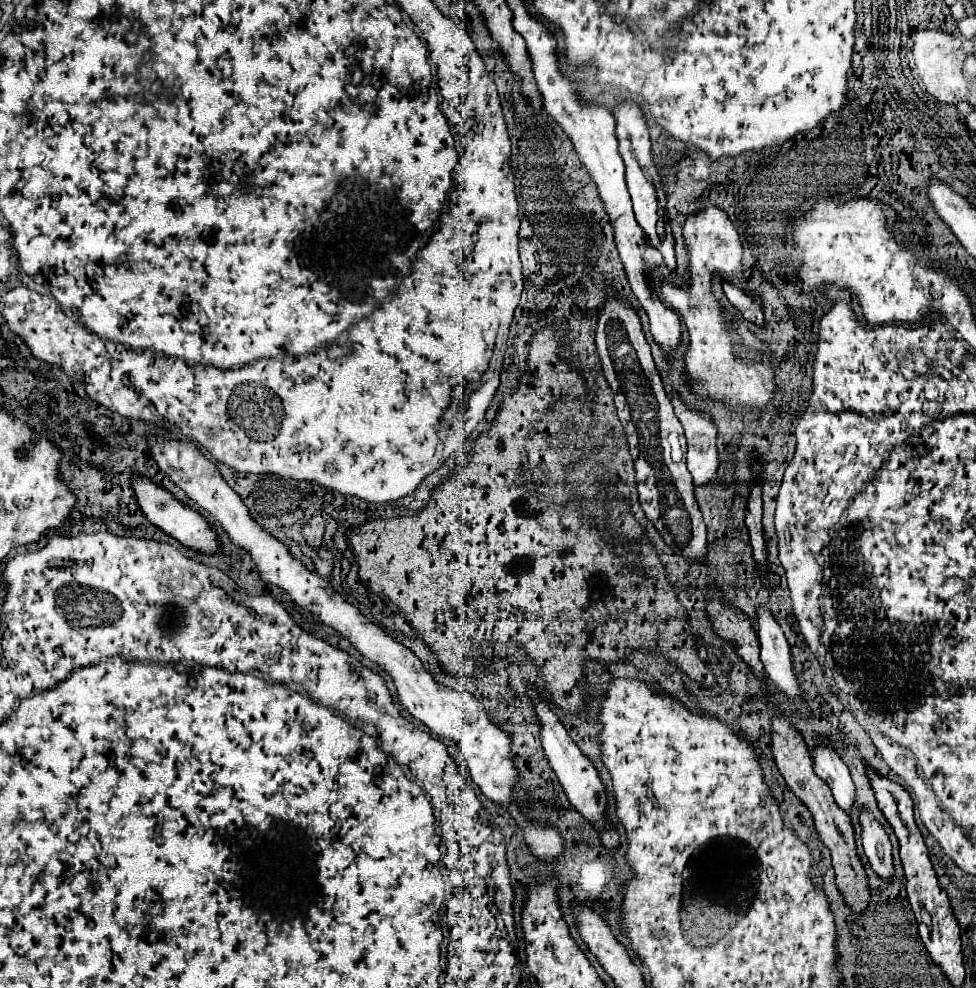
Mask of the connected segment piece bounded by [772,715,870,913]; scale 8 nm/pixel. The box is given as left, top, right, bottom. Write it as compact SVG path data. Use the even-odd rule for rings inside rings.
M782 715L772 719L772 753L774 753L774 761L778 765L780 775L786 779L788 787L792 789L792 793L804 803L808 805L814 823L816 823L816 831L822 839L822 843L830 849L832 853L832 865L836 871L836 885L840 889L840 893L844 895L846 905L854 911L854 913L864 913L870 905L870 887L868 887L868 877L864 871L864 865L856 853L856 841L854 841L854 827L850 823L850 817L836 805L832 791L828 789L828 785L814 773L812 767L812 757L806 749L806 743L802 741L802 737L796 733L796 729L790 725L790 721Z

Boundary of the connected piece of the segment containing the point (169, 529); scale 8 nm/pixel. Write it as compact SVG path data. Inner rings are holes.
M134 477L134 491L136 491L136 497L138 497L138 503L144 511L144 515L156 525L160 527L162 531L166 531L168 535L172 535L174 539L178 539L180 543L184 543L186 547L192 547L196 551L204 551L204 553L214 553L218 549L218 543L216 543L216 535L214 531L210 529L208 521L204 517L200 517L194 509L182 505L180 501L176 501L168 491L164 491L162 487L158 487L156 483L152 483L150 479L146 477Z

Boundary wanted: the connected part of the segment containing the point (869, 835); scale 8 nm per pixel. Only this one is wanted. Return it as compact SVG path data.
M870 811L860 813L860 823L862 823L862 845L864 853L872 865L872 869L878 873L880 879L892 881L894 879L894 863L892 863L892 853L890 853L890 839L882 825L872 817Z

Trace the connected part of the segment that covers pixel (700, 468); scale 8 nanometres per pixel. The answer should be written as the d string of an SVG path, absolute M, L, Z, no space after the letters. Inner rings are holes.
M672 397L674 413L684 427L684 435L688 439L688 471L694 479L694 485L702 485L714 481L718 469L718 451L716 451L716 425L696 413L690 411L678 397Z

